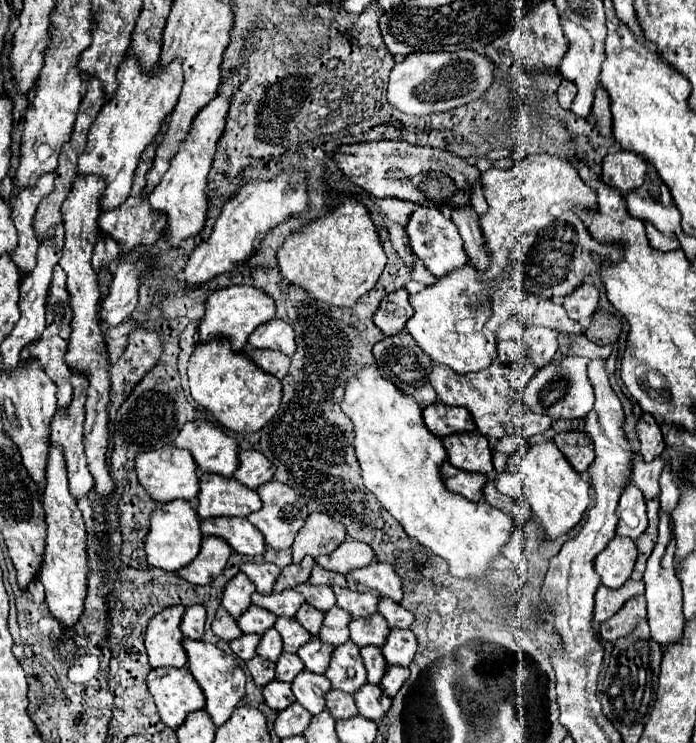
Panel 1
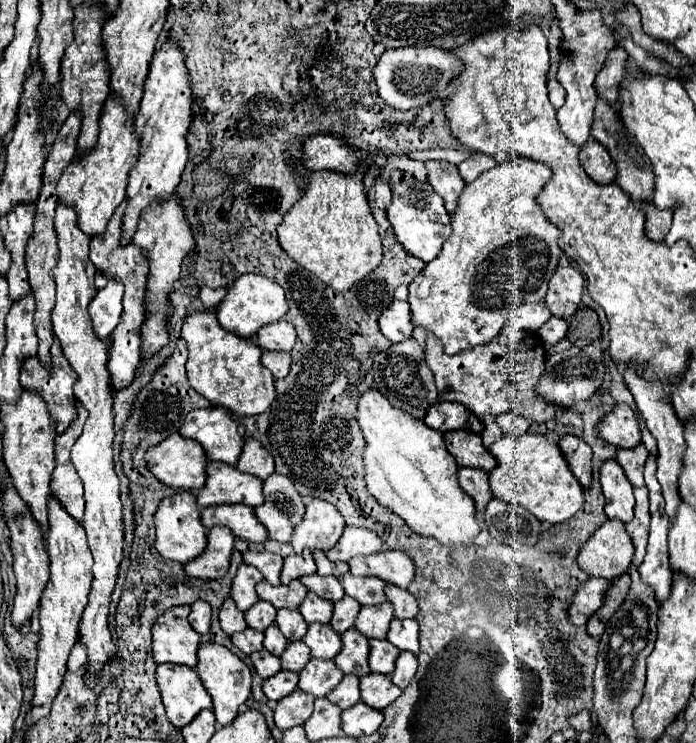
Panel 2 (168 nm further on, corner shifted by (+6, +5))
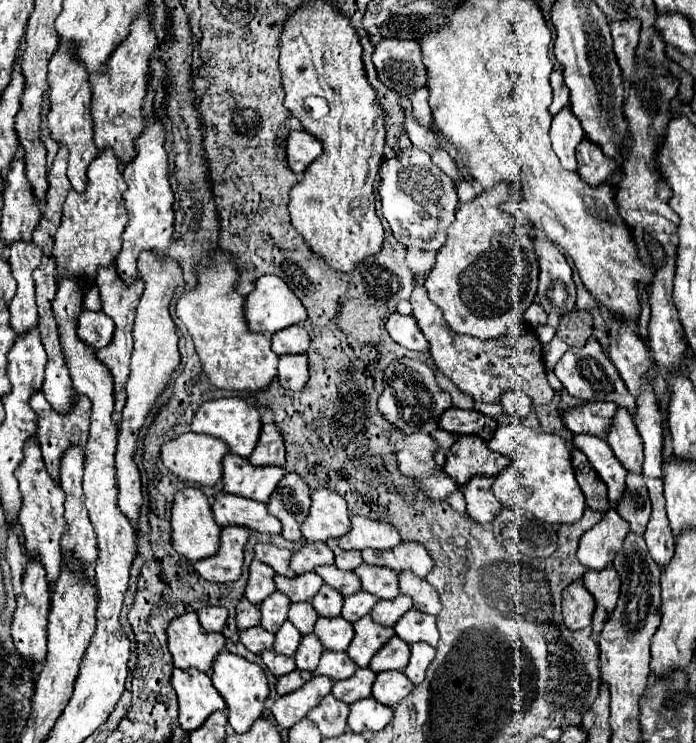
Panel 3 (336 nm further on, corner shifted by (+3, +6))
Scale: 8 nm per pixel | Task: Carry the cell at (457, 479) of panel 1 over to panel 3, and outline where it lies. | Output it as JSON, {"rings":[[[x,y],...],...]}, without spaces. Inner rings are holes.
{"rings":[[[476,476],[462,488],[468,502],[468,516],[480,524],[490,524],[502,510],[502,504],[492,494],[492,478]]]}

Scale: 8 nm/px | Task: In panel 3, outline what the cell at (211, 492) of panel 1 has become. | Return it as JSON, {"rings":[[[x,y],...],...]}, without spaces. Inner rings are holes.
{"rings":[[[232,452],[224,456],[222,464],[222,490],[258,502],[268,502],[270,494],[286,474],[286,468],[282,466],[252,466],[246,458]]]}

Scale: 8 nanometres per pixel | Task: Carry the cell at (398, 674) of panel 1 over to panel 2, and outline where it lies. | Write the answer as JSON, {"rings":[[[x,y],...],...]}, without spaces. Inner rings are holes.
{"rings":[[[403,651],[395,661],[395,671],[391,673],[391,681],[399,689],[405,689],[407,683],[411,681],[411,677],[415,675],[415,671],[417,671],[417,657],[409,651]]]}

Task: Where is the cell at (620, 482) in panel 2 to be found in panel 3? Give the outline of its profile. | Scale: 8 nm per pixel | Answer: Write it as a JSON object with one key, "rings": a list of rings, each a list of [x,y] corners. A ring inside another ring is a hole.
{"rings":[[[576,434],[572,438],[572,446],[576,450],[580,450],[582,454],[586,454],[588,462],[598,472],[600,480],[608,486],[610,506],[616,506],[620,502],[620,498],[622,498],[622,492],[624,492],[626,470],[616,460],[614,452],[608,448],[608,442],[604,438],[600,438],[600,436]]]}

